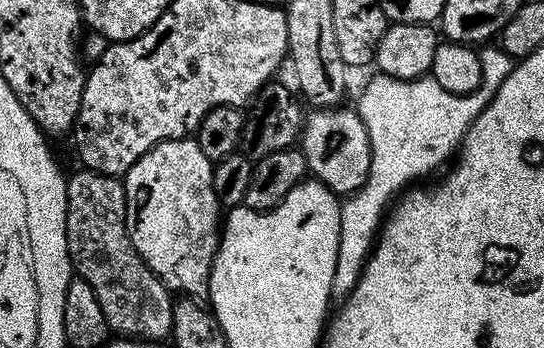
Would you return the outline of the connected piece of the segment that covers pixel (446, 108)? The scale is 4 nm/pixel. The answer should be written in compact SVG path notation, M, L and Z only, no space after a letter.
M497 45L481 47L478 56L482 84L470 94L447 92L431 76L406 79L386 77L382 73L374 75L363 88L356 111L370 136L370 173L362 188L341 201L338 260L331 280L332 301L343 301L356 286L391 202L410 180L426 175L459 149L470 124L485 110L512 71L514 60Z

